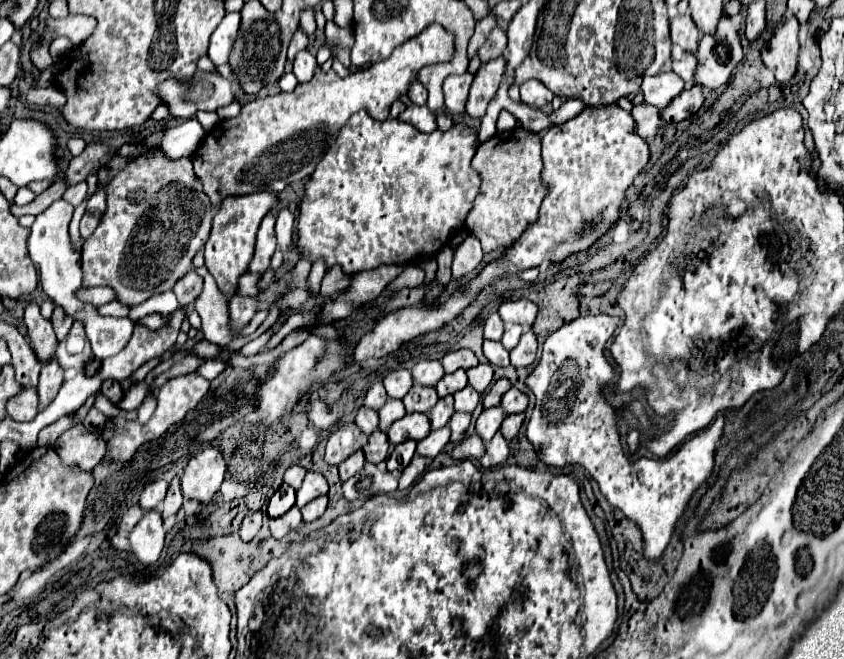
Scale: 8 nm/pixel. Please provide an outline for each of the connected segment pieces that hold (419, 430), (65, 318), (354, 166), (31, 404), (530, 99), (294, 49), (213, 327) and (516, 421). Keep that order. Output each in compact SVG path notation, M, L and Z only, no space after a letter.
M411 413L411 415L405 415L403 419L395 421L391 425L391 429L387 431L387 437L393 445L399 445L407 439L415 439L415 441L421 441L425 439L427 435L431 433L431 421L427 415L423 413Z
M55 307L53 317L51 317L51 323L53 323L53 329L55 329L57 339L61 341L61 339L69 333L69 329L71 329L71 325L73 325L73 319L71 319L69 315L65 315L65 311L63 311L61 307Z
M357 111L349 123L341 129L341 135L337 137L337 141L333 143L333 147L329 147L329 151L325 153L325 157L321 159L321 163L317 165L315 173L311 175L309 183L305 185L305 197L301 203L301 213L297 219L297 247L303 255L309 255L311 261L323 257L327 267L333 265L341 265L345 273L353 275L365 269L375 269L379 267L379 263L411 263L413 257L423 257L423 255L435 255L445 241L449 239L449 235L463 225L465 215L469 213L469 203L473 201L473 195L477 195L477 187L479 187L479 179L477 173L471 169L471 159L475 155L475 143L477 143L477 131L465 127L465 125L453 125L449 131L441 133L441 131L433 131L433 133L419 133L417 129L413 129L409 123L403 123L399 119L385 119L383 123L373 119L367 111Z
M23 389L7 401L7 413L15 421L31 421L39 413L39 397L35 389Z
M529 79L521 85L521 101L527 103L529 107L543 107L551 103L551 99L553 99L553 93L537 79Z
M299 29L299 31L295 33L291 45L289 45L289 53L287 53L287 71L291 71L291 65L293 65L293 61L295 61L295 55L297 55L299 51L303 51L305 47L307 47L307 35Z
M205 275L205 287L203 287L203 293L195 301L195 309L201 315L201 321L203 321L201 333L205 335L205 339L221 347L229 345L233 339L253 335L267 317L267 311L257 311L255 317L245 327L241 327L239 331L231 331L229 299L219 291L211 275Z
M525 413L507 415L507 419L505 419L503 425L501 425L501 433L503 433L503 437L505 437L507 441L515 439L517 433L519 433L519 429L521 429L521 425L523 425L523 421L525 421Z

